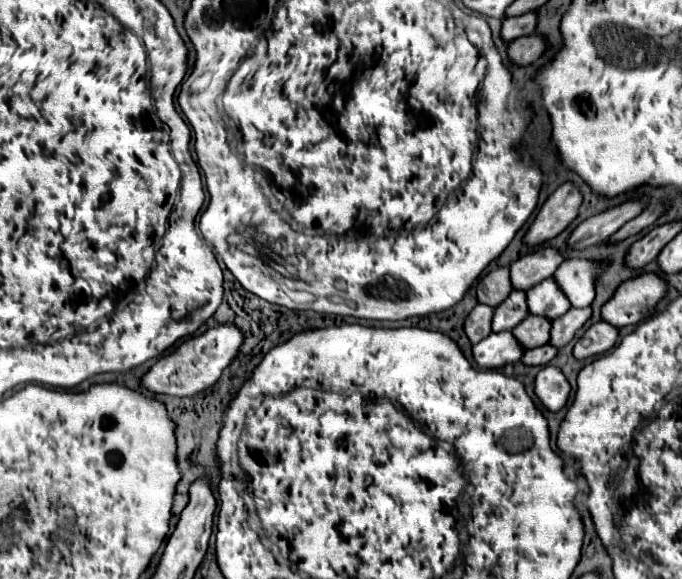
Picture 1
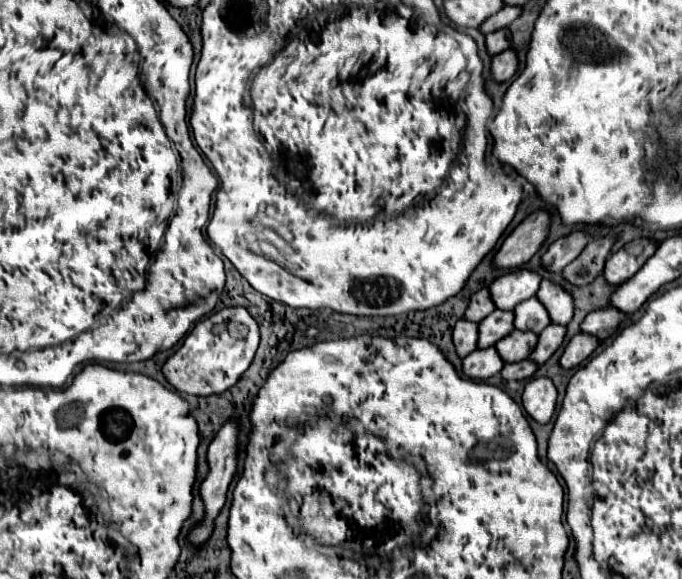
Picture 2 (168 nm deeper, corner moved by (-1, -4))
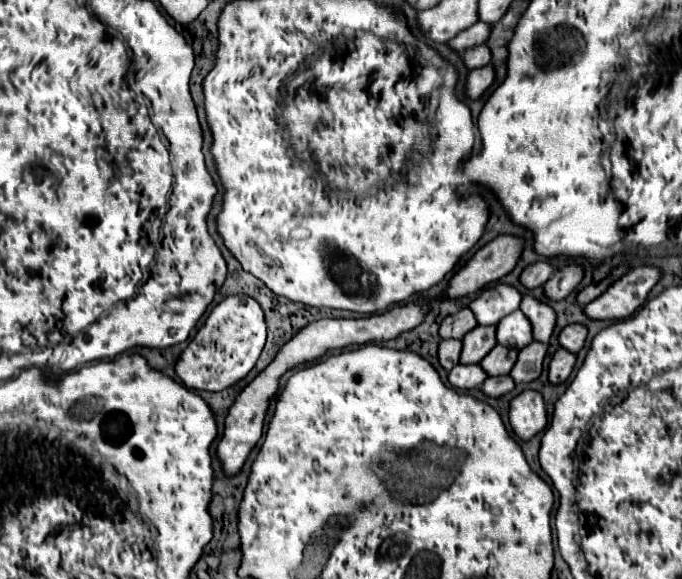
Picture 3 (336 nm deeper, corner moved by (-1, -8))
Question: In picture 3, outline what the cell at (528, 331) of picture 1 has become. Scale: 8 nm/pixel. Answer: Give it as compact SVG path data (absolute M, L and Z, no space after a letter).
M497 344L483 360L481 360L481 368L485 368L485 372L489 376L501 376L501 374L509 374L511 368L515 366L519 356L519 350L513 348L505 348L501 344Z

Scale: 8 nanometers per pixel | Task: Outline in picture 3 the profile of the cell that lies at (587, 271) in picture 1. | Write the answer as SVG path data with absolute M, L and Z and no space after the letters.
M535 296L523 298L521 312L525 312L525 316L531 320L535 340L549 342L549 338L555 330L555 324L557 324L557 312L551 306L547 306L545 302L537 300Z

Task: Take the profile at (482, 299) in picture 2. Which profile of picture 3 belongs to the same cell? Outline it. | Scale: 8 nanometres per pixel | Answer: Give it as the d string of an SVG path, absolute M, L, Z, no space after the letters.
M461 308L457 314L451 314L451 316L447 316L445 320L443 320L443 324L441 324L441 330L439 330L439 334L441 334L441 338L445 340L445 338L463 338L469 330L473 330L477 326L477 318L473 316L473 312L471 312L471 308Z

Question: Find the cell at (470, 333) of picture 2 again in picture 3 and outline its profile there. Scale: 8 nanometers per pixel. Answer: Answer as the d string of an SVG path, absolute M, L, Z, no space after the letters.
M441 340L439 344L439 362L445 370L451 370L459 364L461 356L461 340Z

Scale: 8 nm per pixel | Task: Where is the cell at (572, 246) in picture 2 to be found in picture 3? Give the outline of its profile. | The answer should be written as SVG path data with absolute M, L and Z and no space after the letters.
M539 260L539 262L535 262L523 270L521 284L527 288L537 288L537 286L543 286L553 274L555 274L555 268L549 262Z

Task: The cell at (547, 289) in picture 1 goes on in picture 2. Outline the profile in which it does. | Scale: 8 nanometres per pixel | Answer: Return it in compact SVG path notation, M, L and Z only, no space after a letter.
M537 298L523 300L521 304L517 304L513 314L515 314L513 326L517 330L531 330L531 332L539 334L549 324L549 314L545 312L543 304Z

